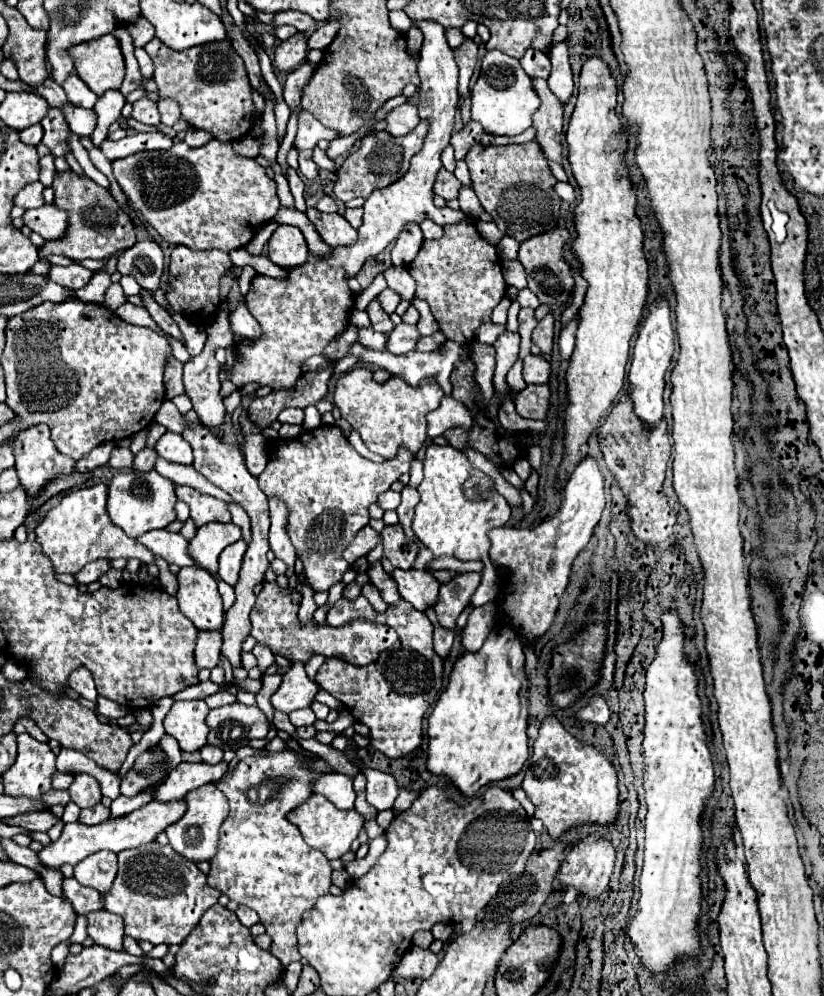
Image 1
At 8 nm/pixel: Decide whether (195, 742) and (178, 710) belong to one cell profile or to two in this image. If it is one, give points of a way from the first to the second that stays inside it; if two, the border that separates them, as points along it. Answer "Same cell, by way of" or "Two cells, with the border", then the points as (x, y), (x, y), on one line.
Same cell, by way of (191, 732)

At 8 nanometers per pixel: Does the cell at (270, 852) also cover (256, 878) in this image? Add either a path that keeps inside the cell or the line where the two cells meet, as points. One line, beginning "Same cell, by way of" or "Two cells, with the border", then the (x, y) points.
Same cell, by way of (260, 850)

